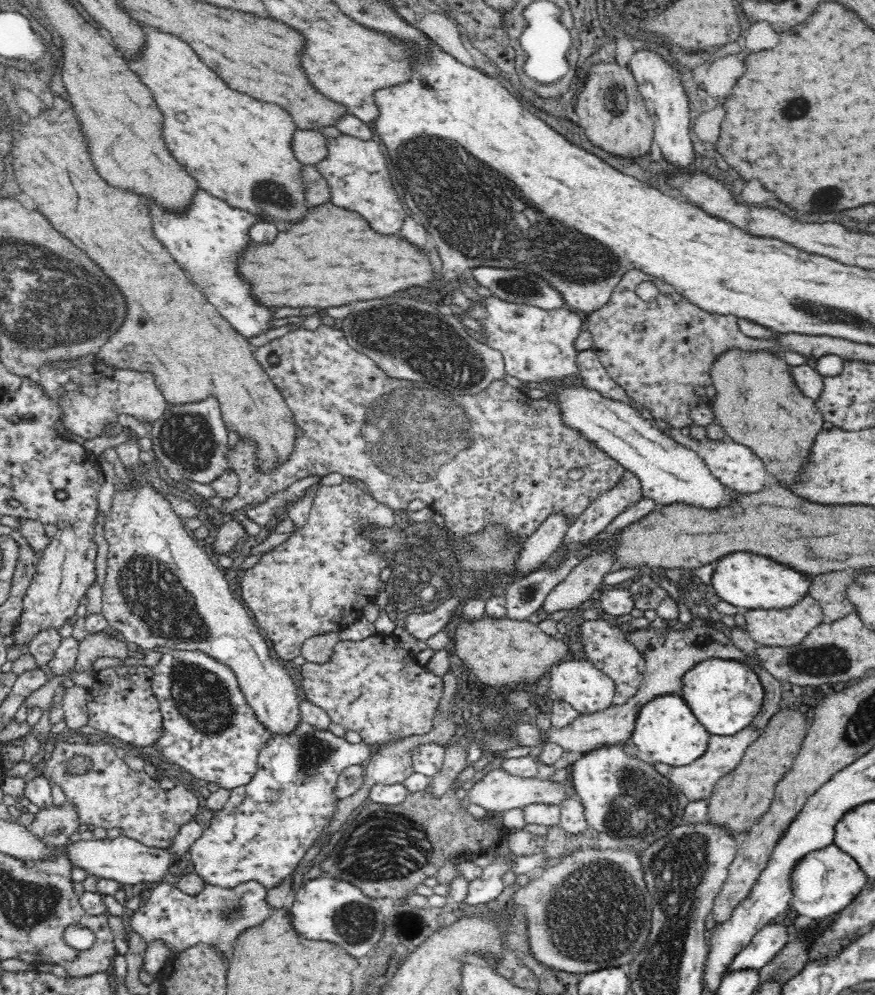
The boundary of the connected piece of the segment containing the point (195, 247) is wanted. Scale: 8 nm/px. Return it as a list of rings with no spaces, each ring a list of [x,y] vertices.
[[[202,188],[196,192],[192,206],[184,215],[165,214],[155,204],[146,203],[156,224],[156,236],[166,244],[180,266],[192,276],[194,284],[208,296],[218,312],[228,320],[238,333],[246,338],[258,338],[266,334],[276,322],[276,310],[260,304],[252,288],[254,285],[240,275],[238,260],[251,244],[250,228],[258,222],[257,216],[238,208],[230,208],[226,202],[210,196]]]

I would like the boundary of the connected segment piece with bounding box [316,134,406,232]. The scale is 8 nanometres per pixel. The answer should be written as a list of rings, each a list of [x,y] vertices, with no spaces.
[[[340,134],[336,138],[328,138],[328,156],[322,162],[318,162],[316,167],[326,177],[326,181],[330,183],[330,191],[332,191],[332,200],[330,202],[339,207],[362,212],[364,218],[372,224],[372,228],[378,230],[378,232],[398,232],[400,230],[406,211],[404,211],[404,206],[400,202],[400,196],[394,189],[390,172],[386,167],[386,156],[380,150],[378,142],[372,140],[364,142],[344,134]]]

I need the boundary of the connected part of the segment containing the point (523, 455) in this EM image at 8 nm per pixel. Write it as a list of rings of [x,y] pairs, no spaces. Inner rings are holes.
[[[320,325],[316,330],[307,330],[304,328],[294,329],[285,335],[273,339],[266,346],[255,349],[255,358],[259,364],[265,368],[270,380],[280,390],[286,403],[295,417],[295,424],[300,430],[298,440],[296,440],[296,448],[292,456],[288,458],[288,462],[280,464],[276,468],[276,472],[270,472],[268,475],[260,474],[255,471],[256,461],[253,456],[252,444],[248,444],[247,440],[239,440],[236,450],[232,452],[230,449],[230,469],[234,470],[239,477],[239,490],[234,498],[223,500],[221,510],[224,513],[232,514],[236,510],[242,509],[244,506],[261,503],[268,499],[272,494],[284,491],[294,482],[300,481],[310,476],[326,476],[331,472],[338,472],[345,479],[358,479],[372,492],[372,495],[379,503],[387,504],[400,515],[407,511],[408,504],[414,499],[431,505],[435,512],[442,515],[445,520],[445,526],[452,534],[457,537],[466,533],[476,532],[481,526],[488,521],[496,521],[502,523],[510,529],[514,537],[528,537],[544,522],[544,519],[553,512],[566,513],[570,523],[575,521],[575,518],[585,509],[585,506],[597,497],[597,494],[604,490],[612,490],[616,488],[619,476],[622,474],[624,467],[616,460],[612,459],[606,451],[603,451],[596,445],[592,439],[588,439],[582,431],[570,427],[565,421],[564,414],[560,411],[558,405],[545,399],[532,399],[523,394],[518,388],[513,388],[504,380],[490,384],[483,392],[476,395],[453,395],[440,388],[435,388],[432,384],[412,382],[408,380],[400,380],[391,378],[384,373],[384,370],[377,365],[374,360],[371,360],[363,353],[357,352],[348,345],[347,338],[340,329],[334,329],[327,325]],[[270,356],[276,356],[278,362],[272,364]]]

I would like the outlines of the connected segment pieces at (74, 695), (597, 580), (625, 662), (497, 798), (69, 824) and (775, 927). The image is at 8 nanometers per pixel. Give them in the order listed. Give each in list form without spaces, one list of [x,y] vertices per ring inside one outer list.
[[[74,684],[66,685],[65,694],[62,700],[62,710],[64,712],[67,728],[74,732],[78,728],[88,725],[88,697],[87,690]]]
[[[611,550],[585,557],[546,595],[542,612],[551,615],[586,602],[603,584],[604,575],[615,570],[614,564]]]
[[[603,619],[586,620],[580,624],[580,646],[584,656],[606,676],[612,679],[614,694],[611,704],[614,706],[625,703],[639,687],[643,679],[645,660],[643,653],[628,638],[624,626],[612,626]]]
[[[504,767],[496,768],[486,773],[478,782],[467,790],[470,802],[478,804],[487,811],[504,811],[512,808],[524,809],[530,804],[555,804],[561,806],[566,800],[566,784],[560,780],[550,782],[548,778],[525,777],[514,775]]]
[[[68,799],[60,806],[54,804],[40,809],[35,814],[34,822],[29,828],[37,836],[42,837],[47,844],[54,845],[57,849],[68,844],[71,835],[82,829],[78,809]]]
[[[766,924],[736,953],[732,964],[726,966],[721,976],[742,970],[760,970],[762,966],[769,964],[786,942],[788,936],[784,924]]]

